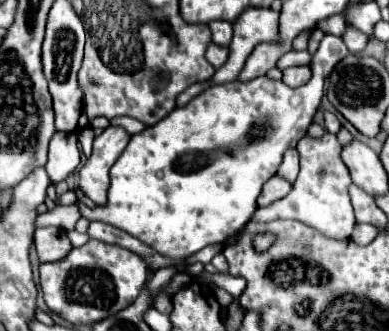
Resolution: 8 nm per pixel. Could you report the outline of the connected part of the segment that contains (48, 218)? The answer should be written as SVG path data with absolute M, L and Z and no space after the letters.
M56 205L53 211L47 211L47 213L43 213L43 215L39 215L39 217L35 219L35 227L53 225L53 227L71 231L71 229L75 229L75 223L79 221L79 217L81 217L81 215L79 215L79 211L77 211L75 205Z

